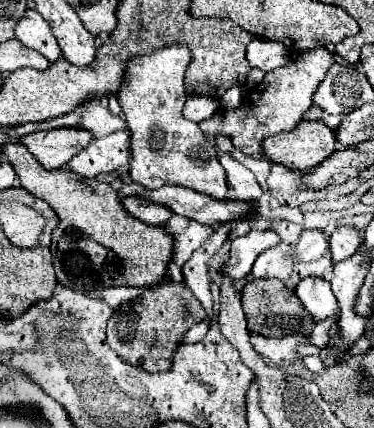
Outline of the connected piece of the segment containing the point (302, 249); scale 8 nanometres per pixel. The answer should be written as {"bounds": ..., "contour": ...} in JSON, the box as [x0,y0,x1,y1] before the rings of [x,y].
{"bounds":[290,229,328,263],"contour":[[[320,229],[302,231],[296,247],[290,251],[290,257],[296,263],[310,263],[310,261],[320,259],[326,247],[328,247],[328,239]]]}

